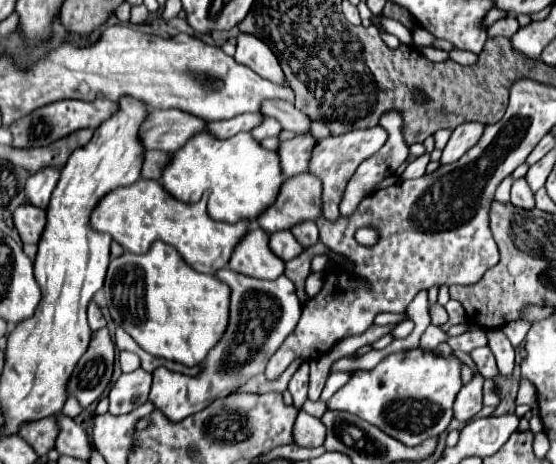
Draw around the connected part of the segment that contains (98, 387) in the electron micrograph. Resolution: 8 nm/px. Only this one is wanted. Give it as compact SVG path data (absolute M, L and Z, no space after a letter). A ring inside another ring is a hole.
M100 328L92 334L92 344L76 364L76 372L68 384L68 394L78 398L86 408L100 400L112 380L114 370L114 344L108 336L108 328Z

